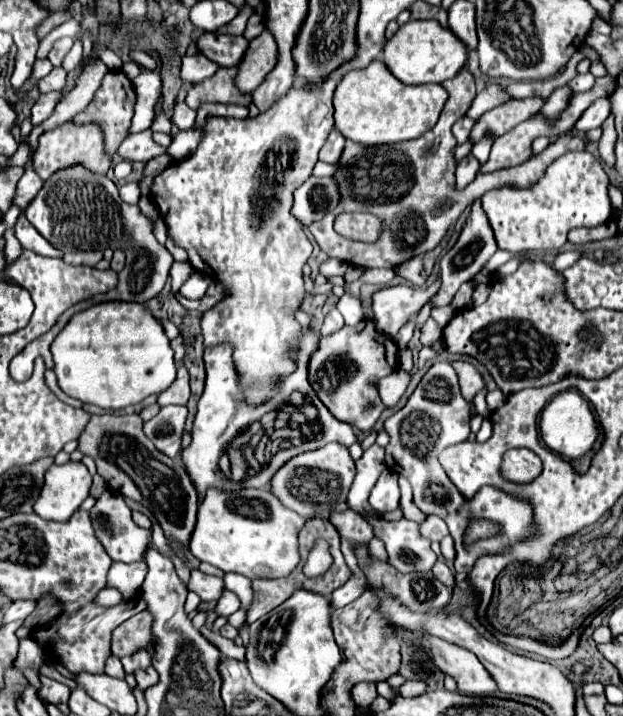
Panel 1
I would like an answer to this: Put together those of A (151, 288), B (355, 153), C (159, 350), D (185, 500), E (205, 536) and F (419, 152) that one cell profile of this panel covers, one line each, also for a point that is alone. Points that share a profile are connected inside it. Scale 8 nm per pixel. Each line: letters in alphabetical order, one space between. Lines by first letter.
A
B F
C
D
E

